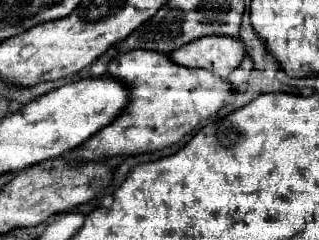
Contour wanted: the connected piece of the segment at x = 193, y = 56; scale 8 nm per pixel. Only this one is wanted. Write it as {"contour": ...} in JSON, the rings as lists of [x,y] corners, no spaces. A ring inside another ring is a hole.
{"contour":[[[205,36],[177,48],[169,58],[185,68],[205,68],[219,78],[227,78],[245,58],[243,42],[227,36]]]}

